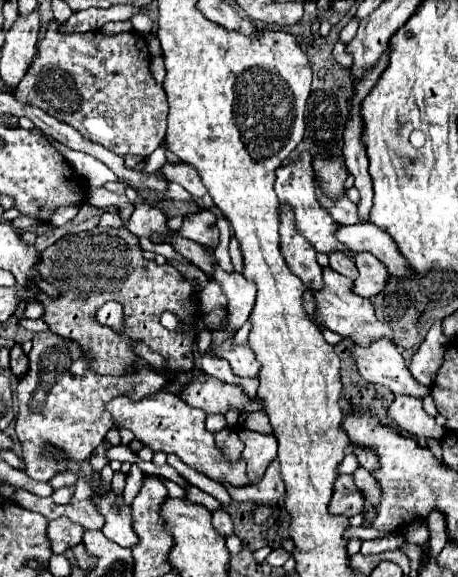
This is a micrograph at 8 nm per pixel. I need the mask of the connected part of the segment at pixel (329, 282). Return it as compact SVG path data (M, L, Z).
M323 268L323 290L313 292L313 296L317 302L317 318L339 336L351 338L355 346L371 346L375 340L381 338L393 340L393 330L375 318L371 302L353 292L353 280L337 274L335 270Z

